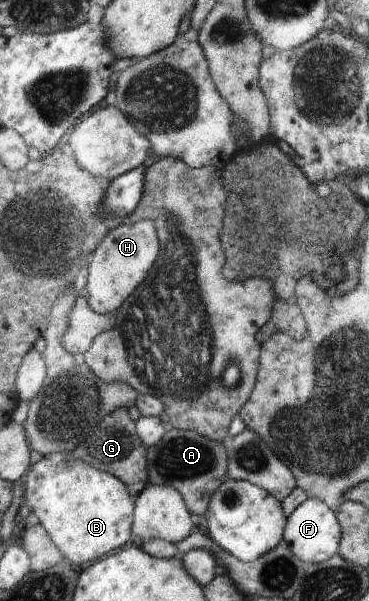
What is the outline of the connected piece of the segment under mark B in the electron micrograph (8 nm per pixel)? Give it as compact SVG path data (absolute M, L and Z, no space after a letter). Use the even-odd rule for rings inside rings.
M39 456L30 465L23 479L23 487L23 502L37 515L39 522L45 526L45 530L51 535L59 550L75 564L101 558L111 550L123 546L131 538L131 520L135 520L133 498L125 482L109 471L65 456L63 460L57 457Z

